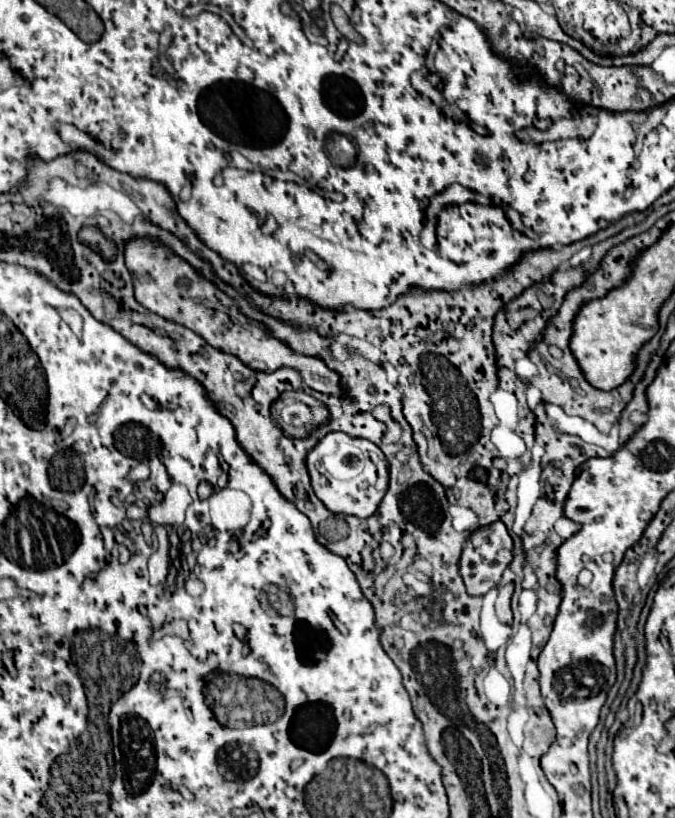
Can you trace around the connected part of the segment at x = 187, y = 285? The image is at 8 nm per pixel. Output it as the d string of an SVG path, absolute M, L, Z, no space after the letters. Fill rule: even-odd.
M134 238L132 242L128 242L124 256L134 280L134 298L150 312L190 328L192 332L200 334L212 348L240 358L240 362L246 362L246 366L252 370L278 370L280 366L290 366L302 374L304 382L312 390L336 396L342 396L342 392L346 392L340 386L338 374L332 372L322 360L300 356L280 340L272 338L262 324L240 314L238 306L224 292L220 292L212 282L202 280L202 276L198 276L192 266L188 266L182 258L172 256L170 252L160 248L158 242ZM206 300L208 306L204 304Z

